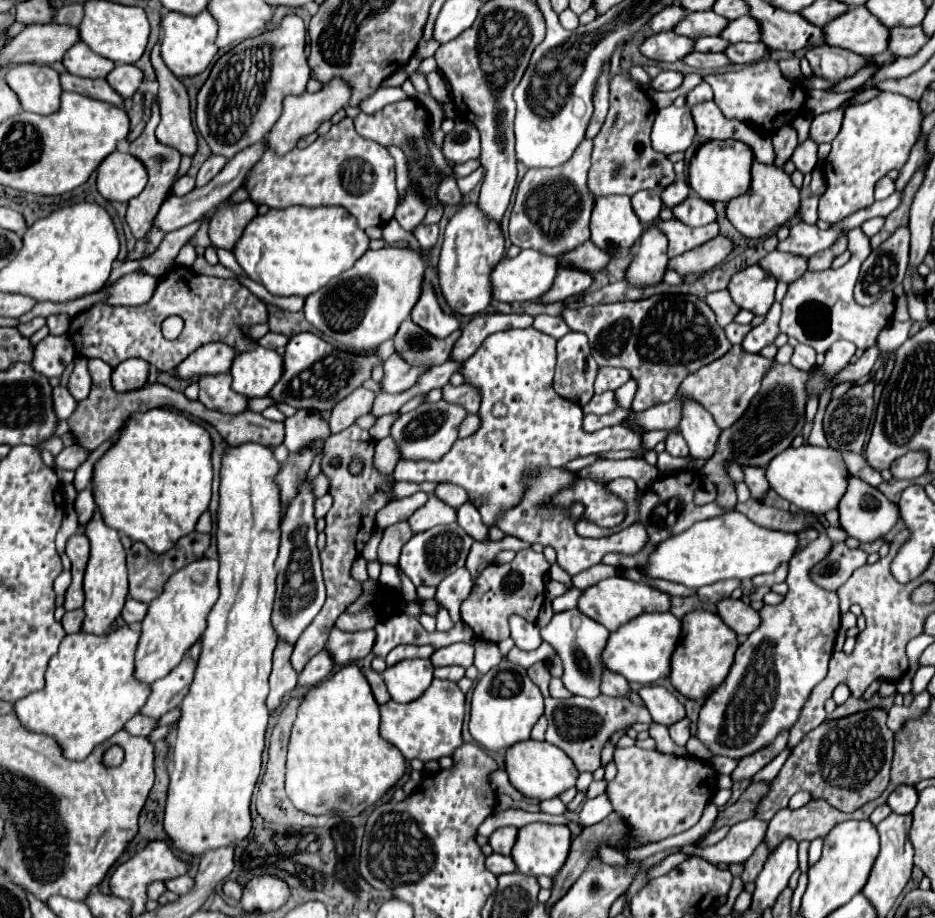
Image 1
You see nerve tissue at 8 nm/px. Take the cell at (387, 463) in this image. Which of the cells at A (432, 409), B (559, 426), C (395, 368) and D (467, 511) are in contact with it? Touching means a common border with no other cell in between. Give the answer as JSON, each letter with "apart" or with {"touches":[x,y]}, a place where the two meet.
{"A":{"touches":[395,446]},"B":{"touches":[394,468]},"C":"apart","D":"apart"}

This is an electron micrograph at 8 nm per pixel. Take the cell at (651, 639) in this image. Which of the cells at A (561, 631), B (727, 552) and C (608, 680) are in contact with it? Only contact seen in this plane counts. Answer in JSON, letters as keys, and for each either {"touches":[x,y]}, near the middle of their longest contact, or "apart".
{"A":{"touches":[604,646]},"B":"apart","C":{"touches":[617,672]}}

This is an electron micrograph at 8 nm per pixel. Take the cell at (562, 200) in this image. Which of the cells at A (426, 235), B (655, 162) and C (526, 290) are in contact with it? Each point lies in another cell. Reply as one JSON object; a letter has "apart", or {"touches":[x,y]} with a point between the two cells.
{"A":"apart","B":{"touches":[588,171]},"C":{"touches":[541,252]}}

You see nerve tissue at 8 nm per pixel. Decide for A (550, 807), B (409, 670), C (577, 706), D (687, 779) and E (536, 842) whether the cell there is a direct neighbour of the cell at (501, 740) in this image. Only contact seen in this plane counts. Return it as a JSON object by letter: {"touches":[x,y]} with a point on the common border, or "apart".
{"A":"apart","B":"apart","C":{"touches":[539,689]},"D":"apart","E":"apart"}

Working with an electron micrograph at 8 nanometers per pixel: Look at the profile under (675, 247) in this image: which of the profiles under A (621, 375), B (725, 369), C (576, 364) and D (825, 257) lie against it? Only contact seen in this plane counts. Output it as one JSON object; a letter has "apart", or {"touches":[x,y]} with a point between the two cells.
{"A":"apart","B":"apart","C":"apart","D":"apart"}

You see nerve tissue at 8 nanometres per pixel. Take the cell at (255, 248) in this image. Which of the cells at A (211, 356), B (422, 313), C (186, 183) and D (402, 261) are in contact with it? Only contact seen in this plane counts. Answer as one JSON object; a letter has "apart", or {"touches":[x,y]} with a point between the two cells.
{"A":"apart","B":"apart","C":"apart","D":{"touches":[337,275]}}

